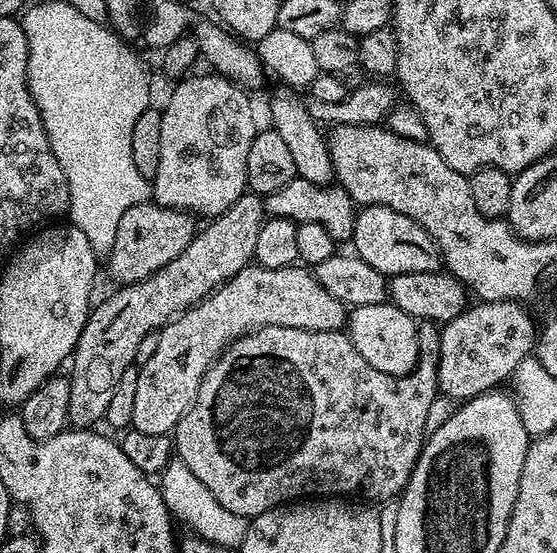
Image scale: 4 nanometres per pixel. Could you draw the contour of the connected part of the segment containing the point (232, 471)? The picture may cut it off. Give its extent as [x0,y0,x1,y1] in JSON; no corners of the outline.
[171,321,441,518]

